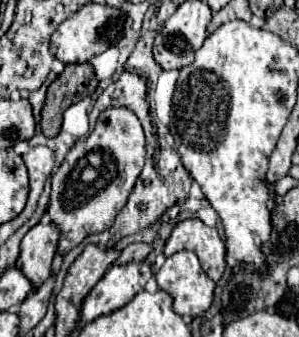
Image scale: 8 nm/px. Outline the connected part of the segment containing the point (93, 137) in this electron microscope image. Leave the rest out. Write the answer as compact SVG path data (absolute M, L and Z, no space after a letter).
M107 109L105 113L101 113L95 123L95 129L87 137L81 137L69 149L59 171L51 177L53 191L51 191L51 203L49 203L47 215L49 215L51 223L61 231L59 243L57 243L59 255L69 253L87 235L101 233L113 225L117 213L127 203L127 197L129 197L129 193L143 169L143 163L145 163L145 135L143 135L141 123L135 117L135 113L129 109Z

